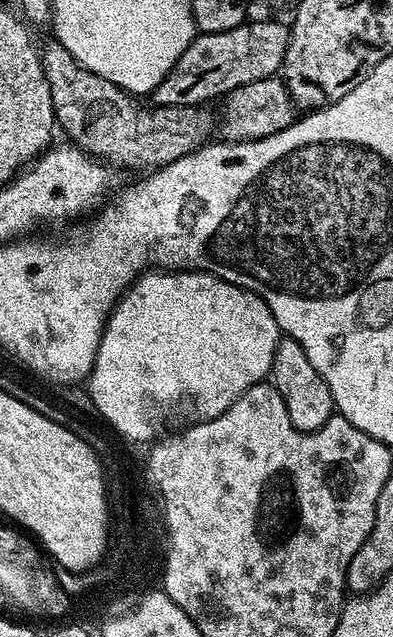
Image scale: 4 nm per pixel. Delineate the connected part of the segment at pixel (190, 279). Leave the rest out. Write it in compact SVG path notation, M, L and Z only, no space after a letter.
M152 268L125 290L108 315L86 387L92 393L97 412L122 437L147 443L157 437L160 421L170 417L179 406L193 410L200 420L222 416L242 392L271 375L277 341L276 321L257 294L247 293L241 286L230 286L208 270Z

